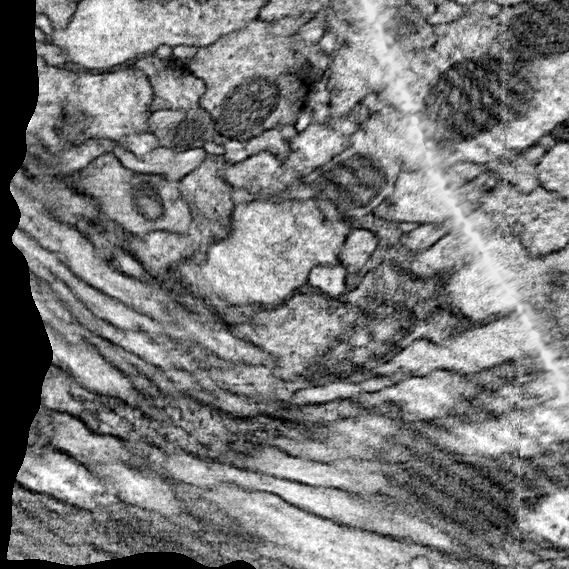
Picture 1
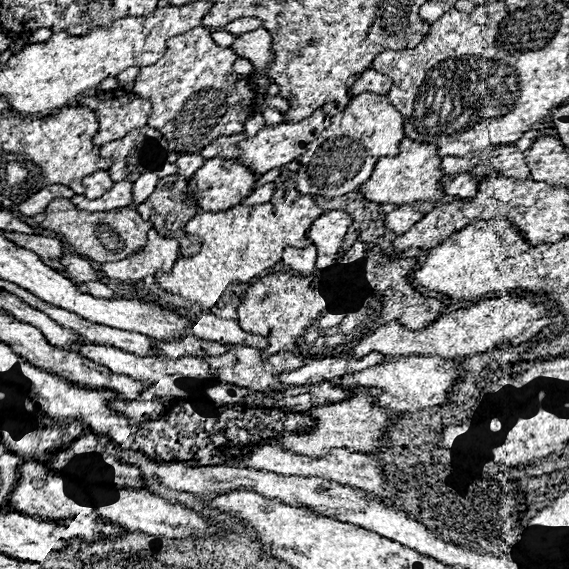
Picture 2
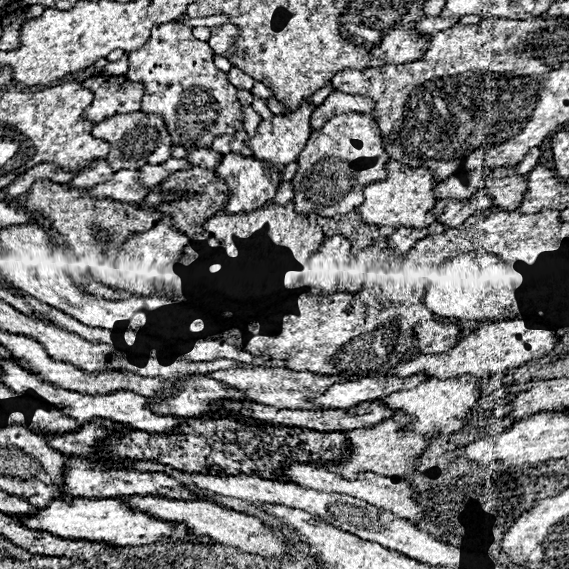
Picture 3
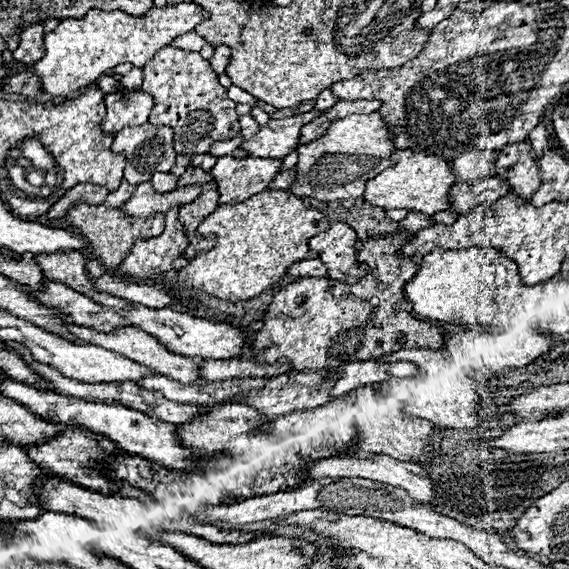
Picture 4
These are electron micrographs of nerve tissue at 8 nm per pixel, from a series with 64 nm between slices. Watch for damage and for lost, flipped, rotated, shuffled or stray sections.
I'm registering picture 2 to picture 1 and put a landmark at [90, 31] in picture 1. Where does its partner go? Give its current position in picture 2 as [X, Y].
[24, 77]

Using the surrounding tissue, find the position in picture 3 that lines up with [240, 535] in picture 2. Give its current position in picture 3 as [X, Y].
[269, 541]

